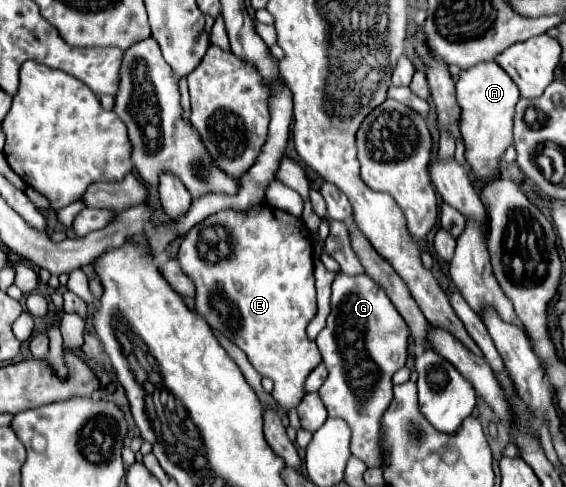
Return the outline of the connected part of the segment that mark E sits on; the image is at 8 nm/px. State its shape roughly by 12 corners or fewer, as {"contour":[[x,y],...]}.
{"contour":[[271,206],[193,226],[195,308],[295,408],[321,362],[313,240]]}

